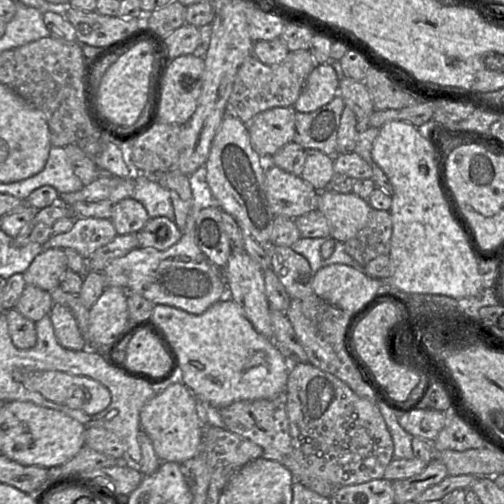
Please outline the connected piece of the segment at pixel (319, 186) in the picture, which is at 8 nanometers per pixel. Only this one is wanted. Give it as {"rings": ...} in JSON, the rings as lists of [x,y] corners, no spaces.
{"rings":[[[305,149],[305,163],[301,178],[316,191],[328,189],[334,175],[333,158],[317,149]]]}

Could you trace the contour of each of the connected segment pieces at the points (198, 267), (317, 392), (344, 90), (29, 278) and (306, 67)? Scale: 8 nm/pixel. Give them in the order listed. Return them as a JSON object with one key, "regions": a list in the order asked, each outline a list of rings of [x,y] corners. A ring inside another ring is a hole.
{"regions":[[[[192,207],[187,218],[186,230],[180,240],[170,248],[160,251],[155,248],[136,248],[125,256],[110,260],[103,270],[105,288],[118,286],[127,293],[136,293],[152,302],[200,315],[211,305],[227,295],[226,283],[194,240]]],[[[296,362],[290,367],[285,402],[295,459],[310,477],[327,481],[335,489],[384,478],[385,469],[394,458],[393,441],[378,402],[359,397],[336,376],[303,362]]],[[[344,77],[339,82],[338,95],[357,118],[357,134],[369,128],[369,118],[374,112],[371,96],[364,82]]],[[[48,248],[39,253],[23,273],[26,285],[33,285],[51,292],[60,286],[68,269],[64,249]]],[[[308,50],[289,52],[278,65],[265,65],[253,54],[244,59],[235,76],[228,99],[228,111],[243,123],[248,123],[256,114],[275,107],[293,107],[307,77],[319,64]]]]}

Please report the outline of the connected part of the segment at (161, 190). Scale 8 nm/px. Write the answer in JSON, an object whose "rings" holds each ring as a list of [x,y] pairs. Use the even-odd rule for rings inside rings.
{"rings":[[[126,151],[126,164],[128,165],[128,168],[129,168],[129,171],[130,171],[129,178],[132,178],[135,182],[135,188],[134,188],[134,192],[132,194],[132,198],[139,201],[145,207],[145,209],[146,209],[150,218],[167,217],[168,219],[174,221],[174,209],[173,209],[173,205],[172,205],[172,202],[171,202],[169,191],[166,188],[164,188],[163,186],[161,186],[155,180],[150,180],[147,176],[141,174],[137,170],[137,168],[135,167],[133,162],[130,159],[127,158],[127,151]]]}

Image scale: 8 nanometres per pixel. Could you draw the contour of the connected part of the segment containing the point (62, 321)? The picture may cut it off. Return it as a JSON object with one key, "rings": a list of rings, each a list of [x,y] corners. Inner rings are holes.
{"rings":[[[54,303],[49,312],[49,316],[55,336],[61,346],[73,351],[88,348],[74,315],[67,307]]]}

